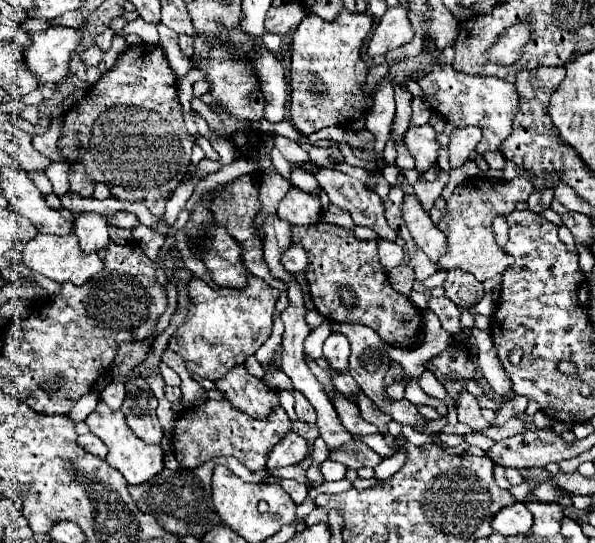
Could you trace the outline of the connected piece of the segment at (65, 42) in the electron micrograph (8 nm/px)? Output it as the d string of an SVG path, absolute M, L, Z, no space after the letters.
M51 26L45 32L31 36L33 44L23 52L23 58L33 74L43 84L57 84L69 74L71 54L83 38L83 28Z

